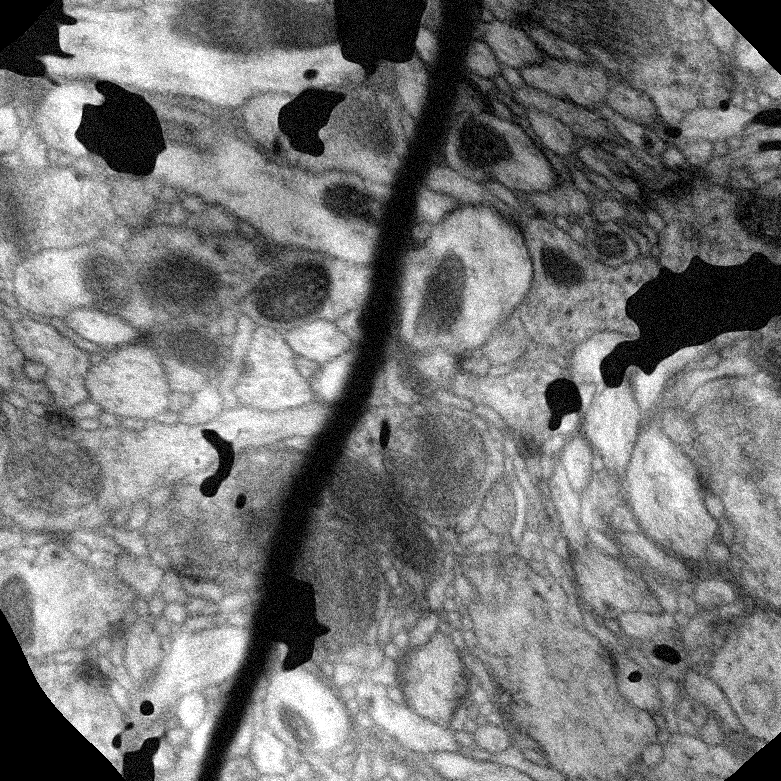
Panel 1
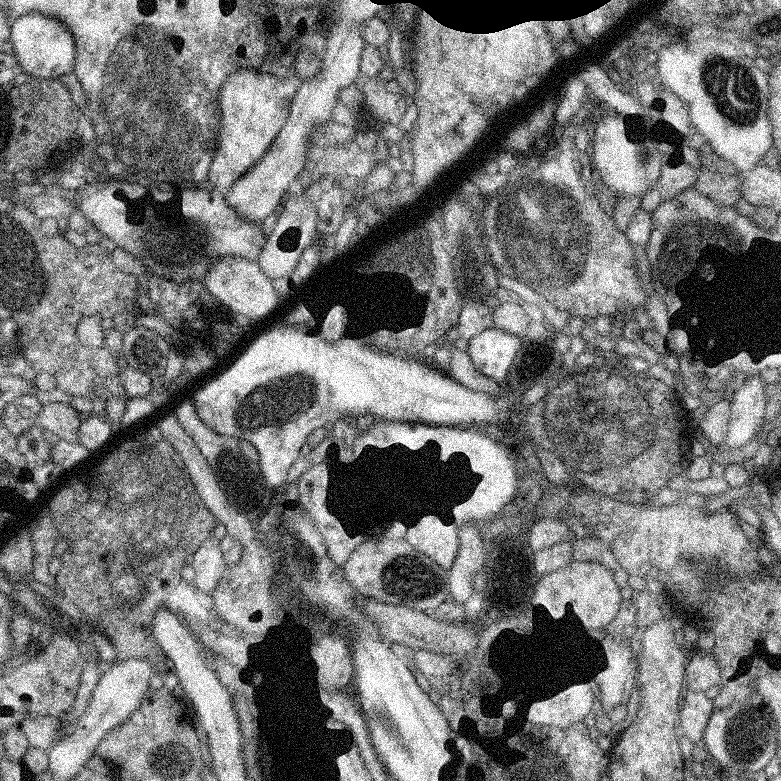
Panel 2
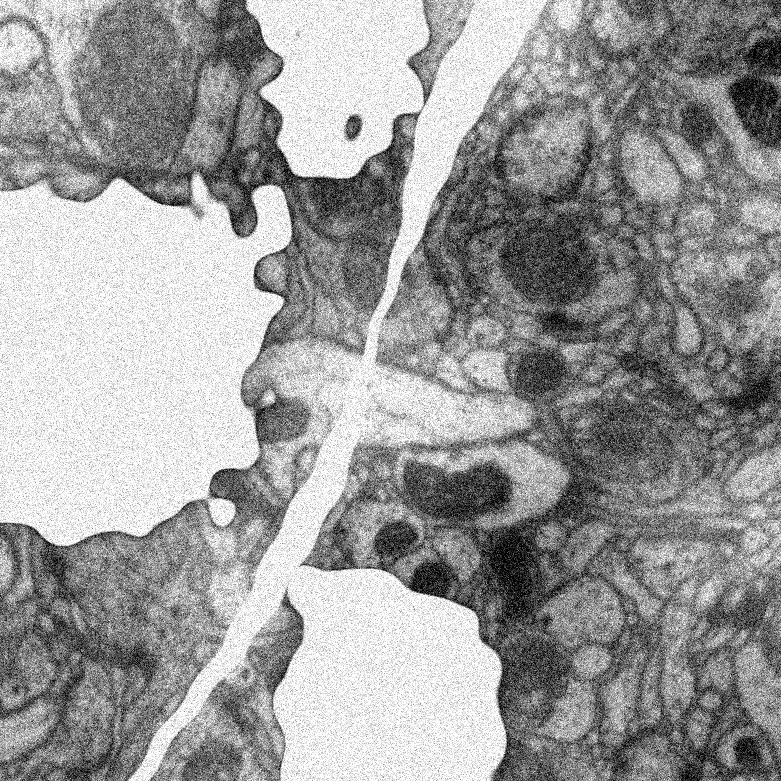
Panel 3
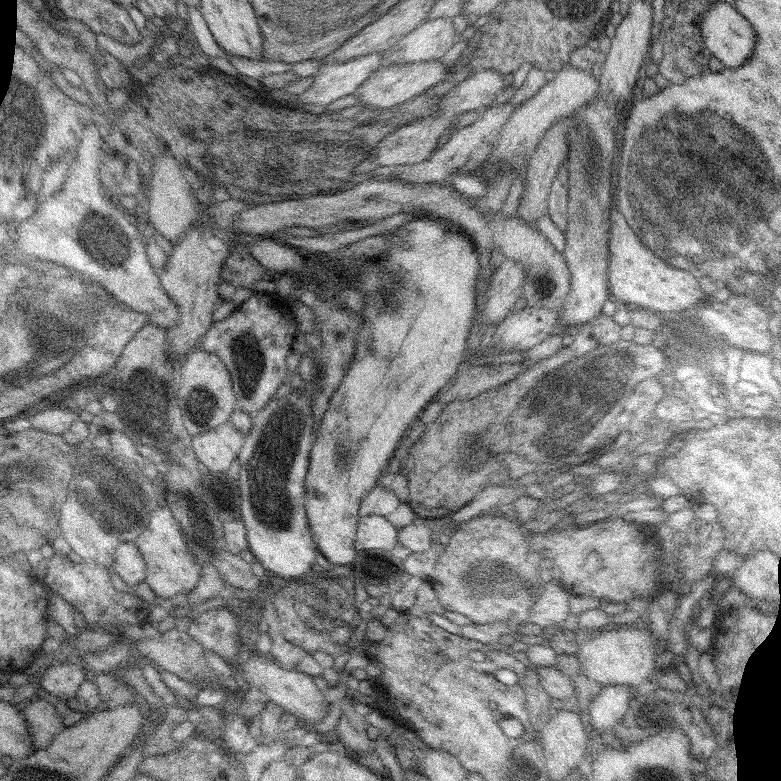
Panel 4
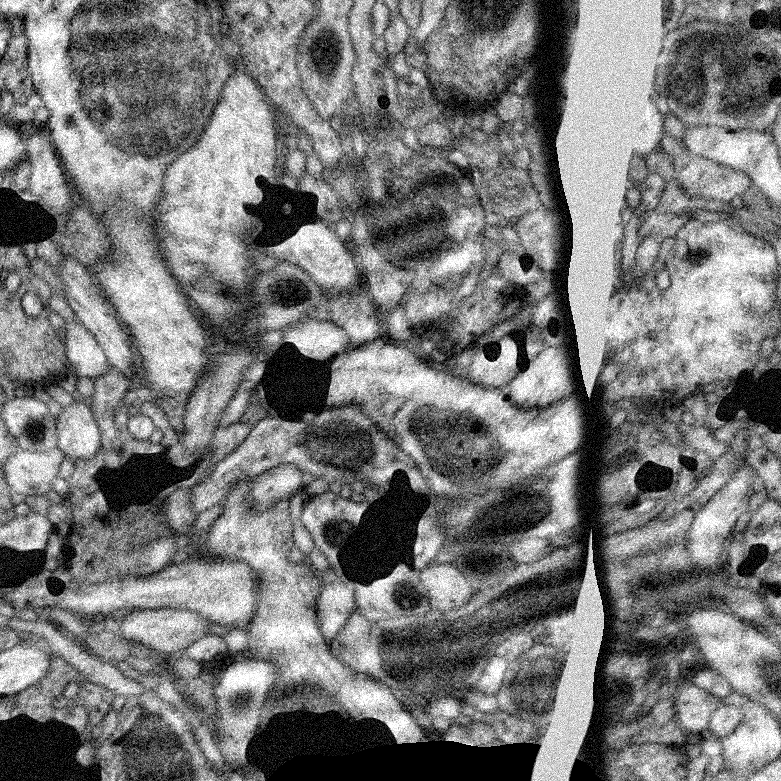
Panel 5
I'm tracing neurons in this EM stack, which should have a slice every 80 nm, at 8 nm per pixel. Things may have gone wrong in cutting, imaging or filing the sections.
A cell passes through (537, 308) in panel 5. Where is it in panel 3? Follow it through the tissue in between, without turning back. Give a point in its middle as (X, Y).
(487, 332)

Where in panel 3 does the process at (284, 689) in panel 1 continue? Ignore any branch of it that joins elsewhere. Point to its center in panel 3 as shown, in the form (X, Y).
(648, 169)

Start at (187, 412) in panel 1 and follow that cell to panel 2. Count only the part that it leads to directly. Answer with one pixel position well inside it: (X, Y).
(545, 532)

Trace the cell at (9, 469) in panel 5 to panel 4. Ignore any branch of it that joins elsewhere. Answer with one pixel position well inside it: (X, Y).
(337, 82)

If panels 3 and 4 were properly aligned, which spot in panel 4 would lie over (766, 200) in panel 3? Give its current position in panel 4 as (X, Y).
(572, 757)

